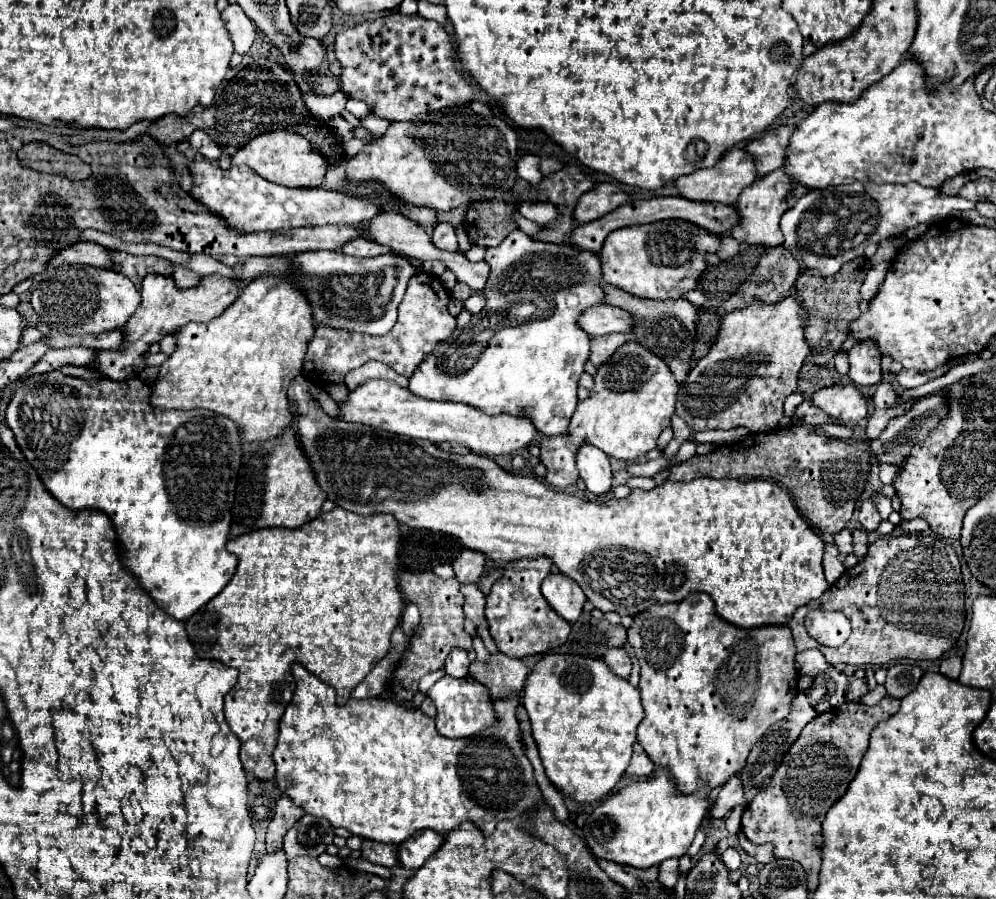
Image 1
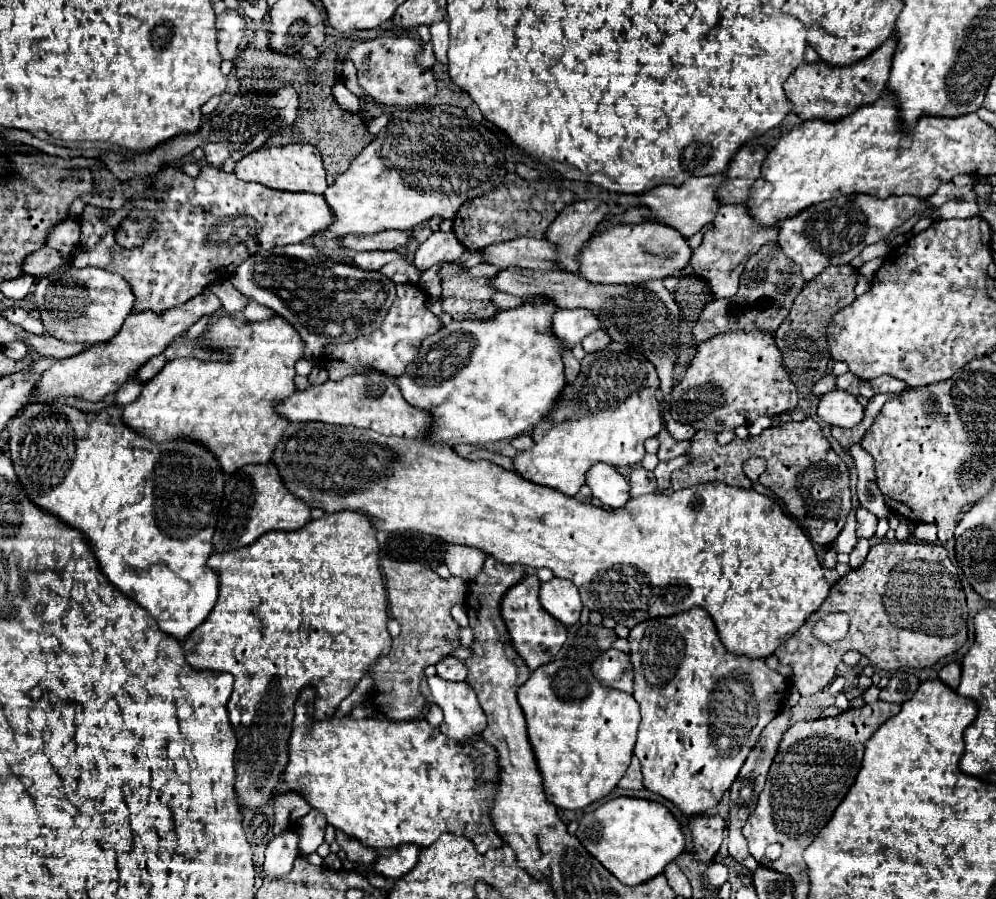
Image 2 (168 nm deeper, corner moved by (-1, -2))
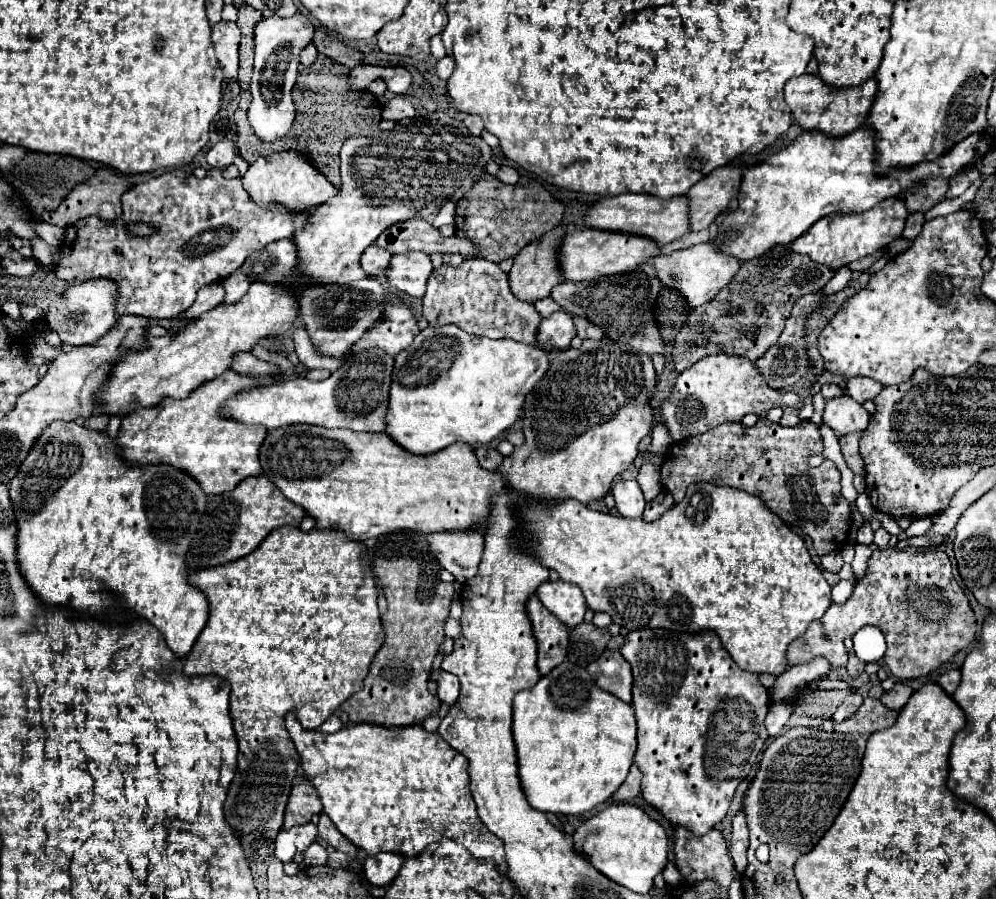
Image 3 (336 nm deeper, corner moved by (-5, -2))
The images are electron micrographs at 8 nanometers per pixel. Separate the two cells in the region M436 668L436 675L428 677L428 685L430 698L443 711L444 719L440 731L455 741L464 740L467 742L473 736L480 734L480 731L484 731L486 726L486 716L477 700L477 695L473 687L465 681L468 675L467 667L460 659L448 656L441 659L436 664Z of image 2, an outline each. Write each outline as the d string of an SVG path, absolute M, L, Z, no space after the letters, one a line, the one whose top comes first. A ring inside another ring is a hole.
M448 656L441 659L436 664L436 674L440 679L452 682L465 681L468 675L467 667L462 663L460 659L456 659L454 656Z
M433 675L428 677L428 685L430 689L430 698L436 705L441 707L443 711L443 723L441 723L440 731L455 741L469 741L473 736L480 734L485 730L486 716L481 709L481 705L477 700L477 695L466 681L452 682L440 679L439 676Z

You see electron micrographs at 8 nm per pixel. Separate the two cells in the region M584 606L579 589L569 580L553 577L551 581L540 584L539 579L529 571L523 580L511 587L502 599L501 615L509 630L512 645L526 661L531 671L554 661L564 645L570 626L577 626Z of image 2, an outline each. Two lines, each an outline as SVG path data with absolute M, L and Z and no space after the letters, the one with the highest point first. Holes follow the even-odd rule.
M529 571L520 583L507 591L501 604L501 615L509 630L512 645L515 646L515 650L526 661L526 665L532 672L538 667L554 661L568 637L568 628L543 609L539 602L539 589L539 579L533 574L533 571Z
M553 577L540 584L539 602L543 609L563 626L577 626L584 608L579 589L569 580Z

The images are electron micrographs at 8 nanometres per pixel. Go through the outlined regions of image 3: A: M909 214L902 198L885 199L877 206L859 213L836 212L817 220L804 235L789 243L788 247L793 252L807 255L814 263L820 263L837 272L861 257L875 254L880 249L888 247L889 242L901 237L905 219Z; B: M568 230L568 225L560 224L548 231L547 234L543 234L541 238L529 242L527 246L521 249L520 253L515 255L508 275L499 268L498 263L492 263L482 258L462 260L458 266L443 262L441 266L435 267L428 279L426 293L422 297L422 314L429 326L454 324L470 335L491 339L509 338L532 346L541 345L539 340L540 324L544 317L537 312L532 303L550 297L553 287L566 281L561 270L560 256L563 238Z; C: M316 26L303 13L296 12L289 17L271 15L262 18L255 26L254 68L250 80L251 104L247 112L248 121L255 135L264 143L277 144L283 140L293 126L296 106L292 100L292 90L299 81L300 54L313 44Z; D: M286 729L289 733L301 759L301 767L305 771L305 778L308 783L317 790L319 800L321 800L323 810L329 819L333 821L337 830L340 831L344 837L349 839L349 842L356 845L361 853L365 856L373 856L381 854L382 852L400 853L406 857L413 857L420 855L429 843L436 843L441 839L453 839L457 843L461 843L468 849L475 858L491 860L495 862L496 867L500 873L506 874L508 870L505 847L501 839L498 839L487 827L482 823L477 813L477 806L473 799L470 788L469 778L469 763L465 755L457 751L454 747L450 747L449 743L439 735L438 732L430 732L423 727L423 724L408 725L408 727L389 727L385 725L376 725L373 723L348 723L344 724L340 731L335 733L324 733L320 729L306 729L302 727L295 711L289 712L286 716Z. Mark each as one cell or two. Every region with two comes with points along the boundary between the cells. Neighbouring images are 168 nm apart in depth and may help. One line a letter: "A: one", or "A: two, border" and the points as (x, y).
A: one
B: two, border (508, 275), (508, 285), (512, 292), (521, 300), (531, 304)
C: one
D: one

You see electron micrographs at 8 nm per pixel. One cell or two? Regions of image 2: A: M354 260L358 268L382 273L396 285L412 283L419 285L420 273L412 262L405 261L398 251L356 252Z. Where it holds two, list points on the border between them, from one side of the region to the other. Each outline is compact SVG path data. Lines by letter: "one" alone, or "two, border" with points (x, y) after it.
A: two, border (403, 258), (394, 258), (384, 264), (378, 271)

